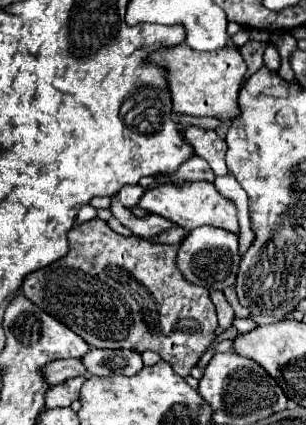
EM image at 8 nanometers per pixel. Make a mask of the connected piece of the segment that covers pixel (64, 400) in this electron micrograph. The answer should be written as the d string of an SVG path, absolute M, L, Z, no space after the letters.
M75 377L67 379L61 385L55 385L47 391L47 405L45 407L69 407L75 399L79 399L79 391L83 387L87 377Z

